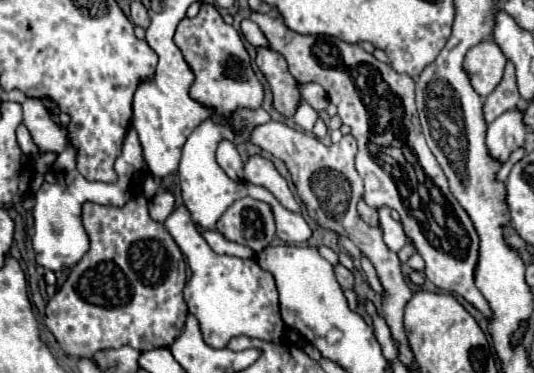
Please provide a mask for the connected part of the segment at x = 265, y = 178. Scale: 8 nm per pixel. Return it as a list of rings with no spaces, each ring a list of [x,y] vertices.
[[[258,154],[250,156],[248,162],[244,164],[244,180],[270,190],[284,208],[292,212],[300,212],[300,204],[290,192],[286,178],[276,170],[276,166],[268,158]]]

